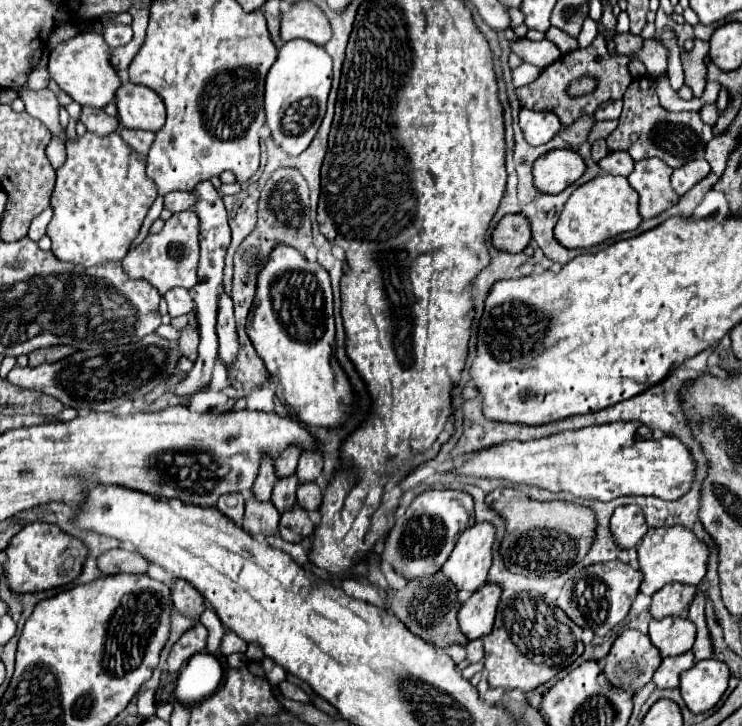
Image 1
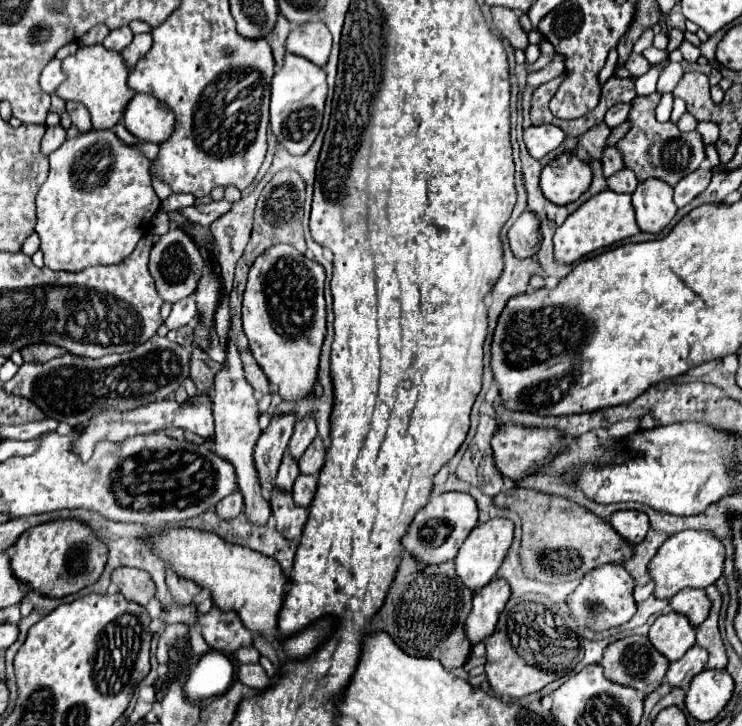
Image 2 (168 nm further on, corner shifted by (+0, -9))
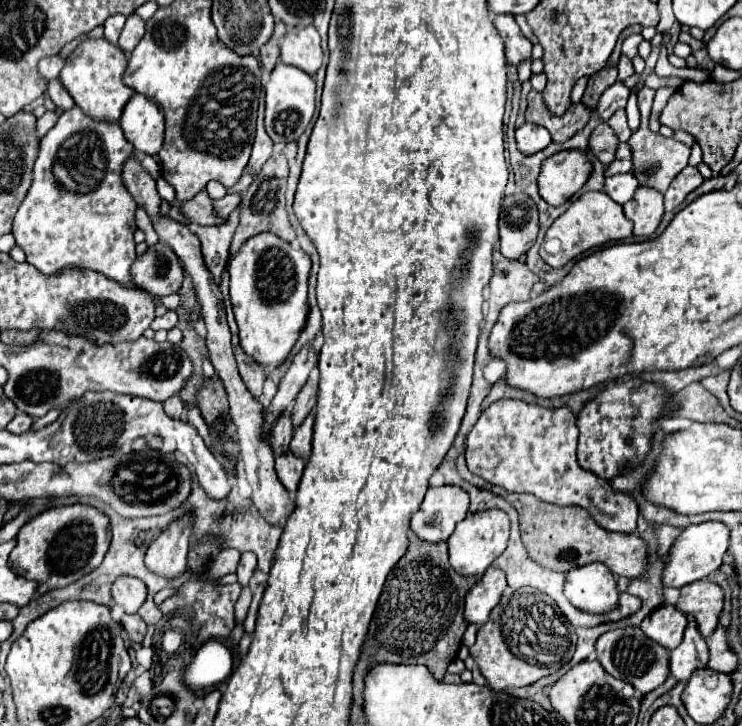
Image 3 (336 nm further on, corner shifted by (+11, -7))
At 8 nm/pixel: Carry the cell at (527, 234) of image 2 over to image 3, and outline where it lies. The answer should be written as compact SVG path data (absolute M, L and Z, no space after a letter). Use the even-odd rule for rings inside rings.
M516 190L512 196L504 196L500 212L500 254L504 258L518 260L532 248L536 236L538 236L538 208L534 200L520 190Z

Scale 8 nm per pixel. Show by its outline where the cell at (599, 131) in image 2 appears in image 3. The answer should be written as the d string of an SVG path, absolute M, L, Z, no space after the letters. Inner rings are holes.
M602 122L594 132L592 132L592 138L590 138L590 150L596 154L596 158L608 166L614 156L616 156L616 148L618 148L618 138L614 134L614 130Z

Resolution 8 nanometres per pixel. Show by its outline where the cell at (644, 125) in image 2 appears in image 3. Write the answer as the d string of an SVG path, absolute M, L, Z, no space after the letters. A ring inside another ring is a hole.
M642 86L638 92L638 108L642 114L642 124L640 130L636 130L628 144L632 146L632 158L634 158L634 176L638 178L640 186L648 186L654 188L658 192L666 192L670 182L678 176L678 172L682 172L688 166L688 156L690 156L690 148L684 146L682 142L674 140L674 138L664 138L662 134L654 134L648 128L648 114L652 110L652 100L654 100L654 90L650 90L648 86Z

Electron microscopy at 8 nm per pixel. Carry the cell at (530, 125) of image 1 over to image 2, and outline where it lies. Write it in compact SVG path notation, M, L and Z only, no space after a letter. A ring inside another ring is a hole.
M543 124L543 126L529 126L523 134L525 146L533 158L543 158L551 150L555 150L563 142L565 134L561 128L553 124Z

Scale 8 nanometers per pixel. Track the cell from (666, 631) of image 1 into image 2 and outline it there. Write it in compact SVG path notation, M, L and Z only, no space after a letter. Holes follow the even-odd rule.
M661 614L649 628L649 640L669 662L675 662L695 644L695 628L683 614Z

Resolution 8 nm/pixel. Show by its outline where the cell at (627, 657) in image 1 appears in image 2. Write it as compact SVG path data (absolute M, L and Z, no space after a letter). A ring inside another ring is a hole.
M627 636L605 648L601 666L605 668L607 680L617 682L621 686L635 688L641 696L647 696L661 684L661 680L669 668L669 660L653 648L653 644L649 642L647 636Z

